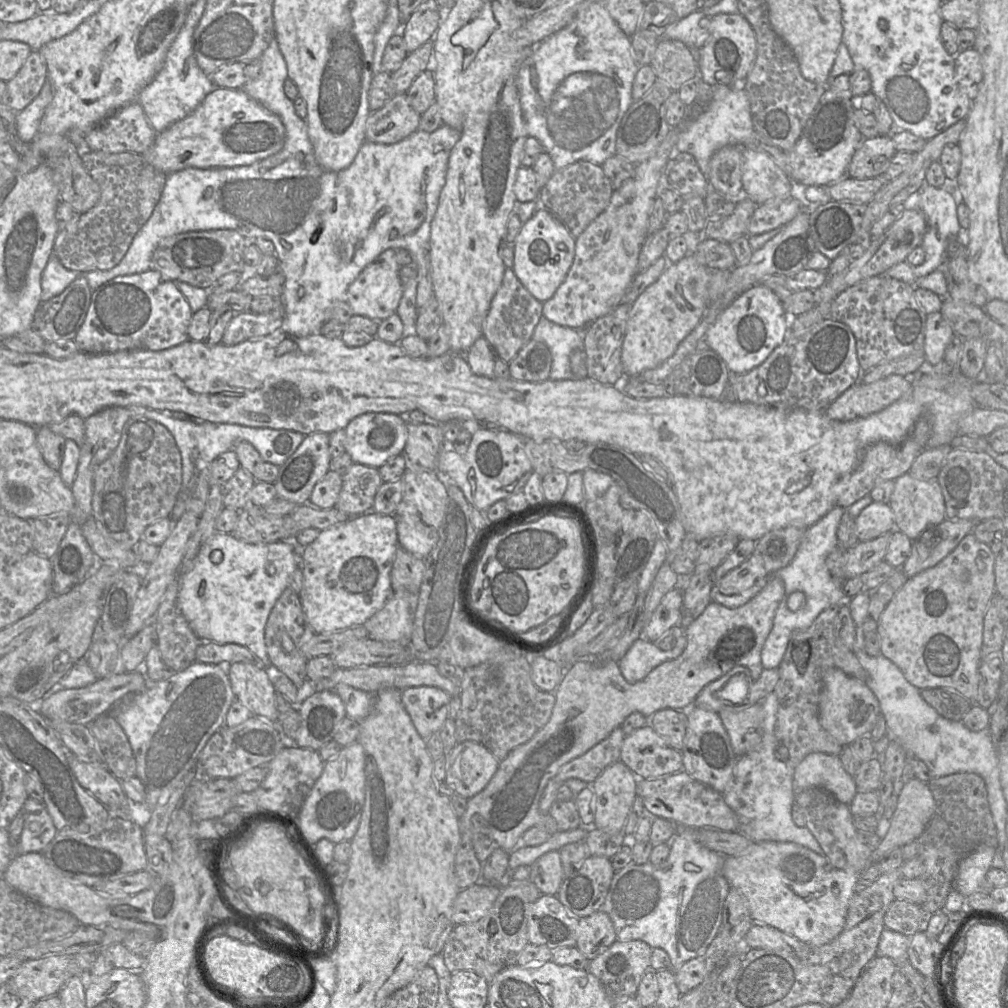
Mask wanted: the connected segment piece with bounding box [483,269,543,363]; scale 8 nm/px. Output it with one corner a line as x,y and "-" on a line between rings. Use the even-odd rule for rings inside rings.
507,269
483,324
483,336
498,359
510,363
516,357
532,339
535,327
543,316
542,311
543,303
523,286
512,269

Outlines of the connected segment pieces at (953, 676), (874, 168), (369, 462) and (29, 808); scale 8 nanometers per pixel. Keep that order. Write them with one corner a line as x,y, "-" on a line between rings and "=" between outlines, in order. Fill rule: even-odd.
973,533
934,567
907,579
878,619
881,653
919,690
953,689
975,703
984,617
996,593
996,554
=
890,135
864,138
851,159
846,176
856,179
878,177
885,172
896,152
=
369,412
350,421
345,433
345,452
353,462
378,469
390,458
403,453
407,440
407,423
401,415
=
28,796
22,809
24,826
17,844
17,853
41,853
55,837
57,829
43,803

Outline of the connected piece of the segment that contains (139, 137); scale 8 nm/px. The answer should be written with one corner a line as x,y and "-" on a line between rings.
135,100
111,113
85,133
91,151
142,154
154,143
157,132

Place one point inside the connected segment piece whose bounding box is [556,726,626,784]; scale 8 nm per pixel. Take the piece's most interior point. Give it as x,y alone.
587,767

